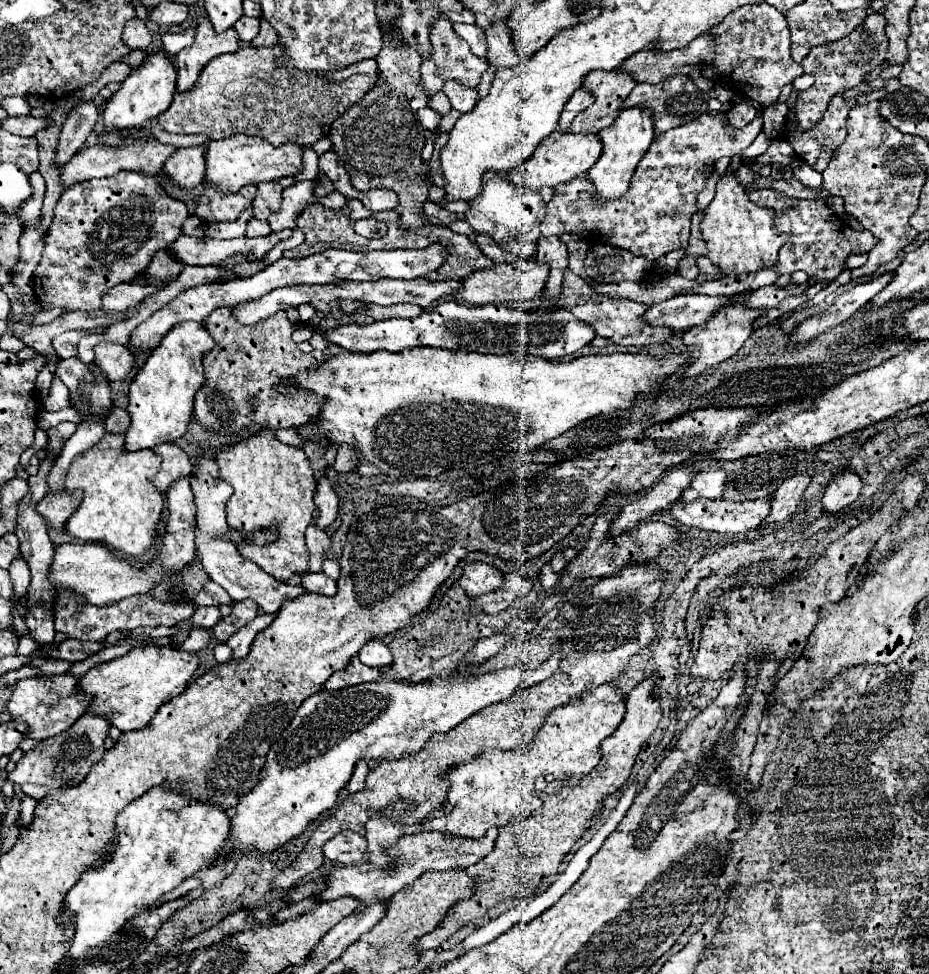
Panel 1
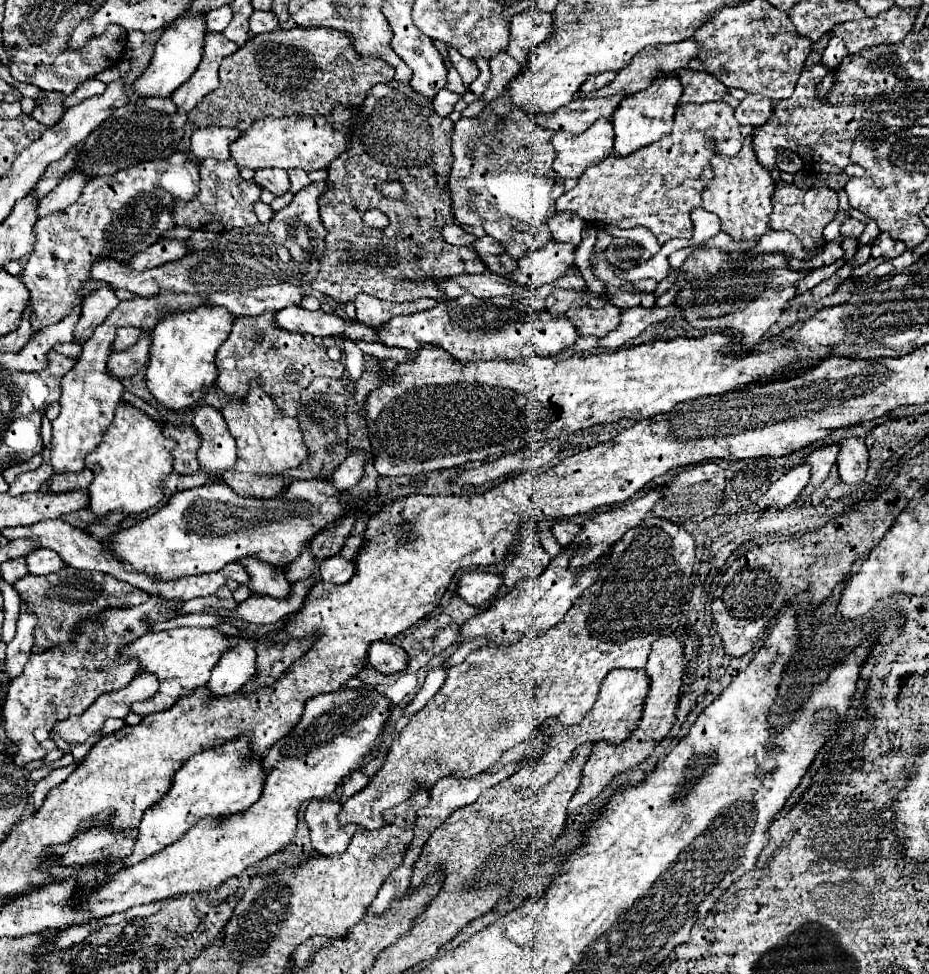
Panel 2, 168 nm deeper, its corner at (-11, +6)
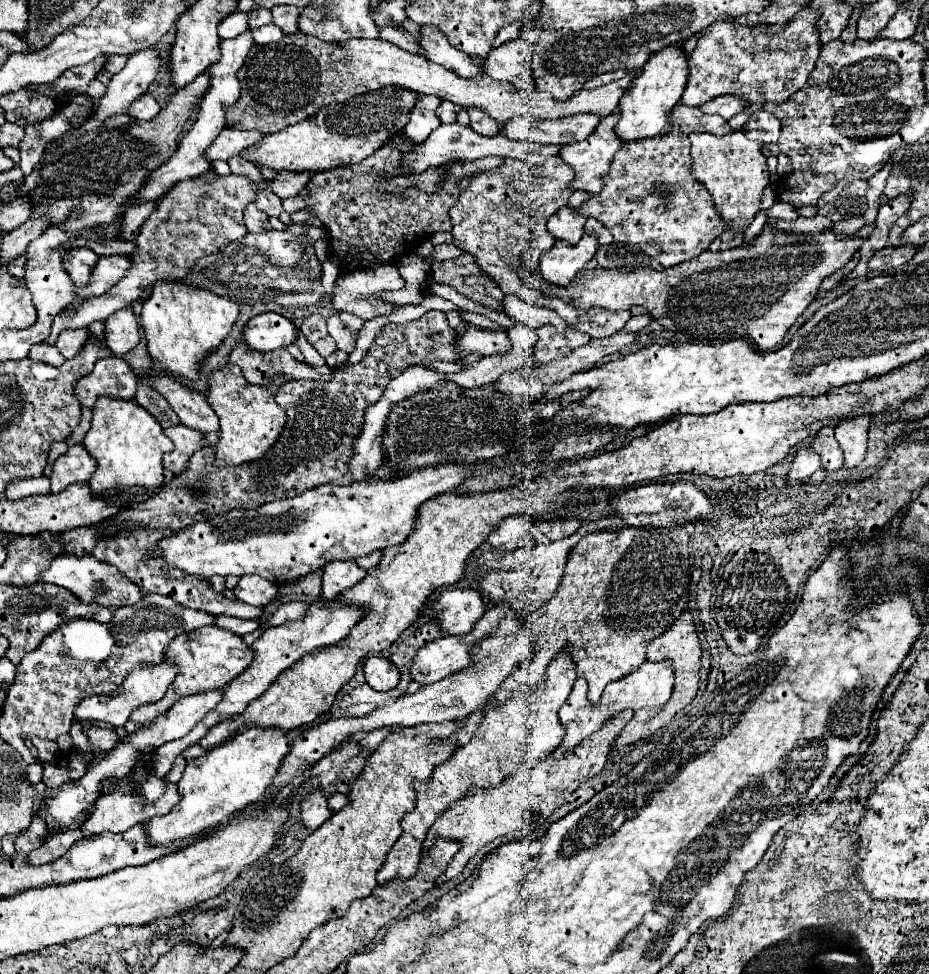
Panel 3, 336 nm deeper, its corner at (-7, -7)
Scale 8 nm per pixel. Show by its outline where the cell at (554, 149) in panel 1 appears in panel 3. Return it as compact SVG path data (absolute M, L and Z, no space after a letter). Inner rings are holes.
M617 112L605 116L599 122L599 126L595 128L595 132L591 136L587 136L583 142L567 144L567 146L563 146L559 150L561 160L565 160L565 164L569 164L573 168L573 172L575 172L575 178L571 180L569 188L573 188L573 190L585 190L585 192L591 192L591 194L595 194L595 192L599 192L603 188L603 176L607 174L615 152L621 148L621 140L617 140L617 136L613 132L617 120L619 120Z

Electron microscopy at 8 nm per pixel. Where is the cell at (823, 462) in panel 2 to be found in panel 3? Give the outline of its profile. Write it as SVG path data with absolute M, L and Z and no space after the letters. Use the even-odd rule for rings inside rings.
M835 426L821 428L817 438L811 444L811 448L815 448L815 452L819 454L821 466L827 474L833 474L835 470L839 470L843 466L843 452L833 436L833 430L835 430Z

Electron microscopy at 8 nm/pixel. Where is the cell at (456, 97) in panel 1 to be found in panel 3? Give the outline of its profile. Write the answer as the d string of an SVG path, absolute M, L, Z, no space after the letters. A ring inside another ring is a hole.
M435 26L421 28L421 42L419 44L421 44L427 60L441 64L443 68L455 72L457 76L463 76L465 80L471 76L485 74L485 70L475 66L475 62L465 52L459 52L457 48L453 48Z

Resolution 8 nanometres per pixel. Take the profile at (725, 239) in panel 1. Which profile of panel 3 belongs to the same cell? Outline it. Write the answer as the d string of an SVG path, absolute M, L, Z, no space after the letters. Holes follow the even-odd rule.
M741 130L723 138L715 138L707 132L691 134L689 138L695 180L701 182L713 196L715 210L719 212L725 230L743 232L761 210L761 196L765 186L769 186L769 168L765 164L761 144L747 140Z

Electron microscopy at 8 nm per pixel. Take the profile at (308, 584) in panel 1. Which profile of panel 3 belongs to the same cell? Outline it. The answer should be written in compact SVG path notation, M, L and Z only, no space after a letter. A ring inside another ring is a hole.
M353 560L331 562L325 566L325 574L323 574L323 596L329 600L335 600L343 590L353 588L363 576L365 576L365 570L359 568Z

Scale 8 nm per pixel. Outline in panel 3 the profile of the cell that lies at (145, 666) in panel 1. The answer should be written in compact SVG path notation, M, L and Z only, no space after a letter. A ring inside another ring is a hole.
M203 626L199 630L179 634L175 640L171 640L171 648L167 648L165 660L171 664L177 664L179 672L177 672L175 680L171 682L169 690L165 692L165 698L161 698L159 702L153 702L153 704L145 704L131 714L131 720L141 726L147 726L147 724L151 724L151 720L157 720L159 716L163 716L163 712L167 712L173 704L177 704L177 700L181 700L185 696L227 686L235 676L239 676L251 664L253 652L249 646L245 646L241 636L237 636L229 630L217 628L217 626Z

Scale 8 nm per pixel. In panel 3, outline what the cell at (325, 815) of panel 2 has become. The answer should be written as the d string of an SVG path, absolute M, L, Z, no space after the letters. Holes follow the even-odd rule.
M319 792L307 796L303 802L301 802L301 820L303 820L303 826L309 830L309 832L315 832L323 822L327 822L329 818L333 816L333 812L329 810L327 806L327 798Z

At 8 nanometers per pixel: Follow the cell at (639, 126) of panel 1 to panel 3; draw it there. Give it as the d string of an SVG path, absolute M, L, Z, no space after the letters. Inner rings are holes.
M681 46L663 48L663 52L655 52L655 56L651 56L651 60L641 68L637 78L633 80L631 88L627 88L623 100L619 100L621 116L615 126L615 134L623 144L667 134L671 130L671 108L681 100L681 94L687 84L687 74L687 58Z

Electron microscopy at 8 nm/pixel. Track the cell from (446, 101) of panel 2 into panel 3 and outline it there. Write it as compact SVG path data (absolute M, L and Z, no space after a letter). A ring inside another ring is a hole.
M443 100L443 102L439 104L439 108L437 108L437 114L439 114L441 124L453 124L457 112L461 112L461 108L459 108L457 104L451 104L449 100Z

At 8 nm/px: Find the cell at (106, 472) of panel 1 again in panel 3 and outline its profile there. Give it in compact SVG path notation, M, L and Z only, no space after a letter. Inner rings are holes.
M105 396L93 406L93 422L83 438L83 446L97 460L97 470L89 480L91 490L95 496L111 500L117 508L149 500L155 490L163 486L163 456L173 450L173 442L165 436L159 422L147 410L137 406L133 400L113 400ZM131 488L145 492L129 492ZM101 492L117 494L105 496Z

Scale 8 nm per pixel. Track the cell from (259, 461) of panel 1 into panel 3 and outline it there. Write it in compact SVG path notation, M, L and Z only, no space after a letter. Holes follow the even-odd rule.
M227 364L225 368L213 372L209 378L209 394L207 402L219 416L221 424L221 438L215 448L215 466L227 468L227 466L239 466L249 464L255 460L261 460L265 452L269 452L271 444L279 440L279 432L283 432L283 424L287 424L287 414L283 408L275 402L273 394L263 386L249 384L239 366Z

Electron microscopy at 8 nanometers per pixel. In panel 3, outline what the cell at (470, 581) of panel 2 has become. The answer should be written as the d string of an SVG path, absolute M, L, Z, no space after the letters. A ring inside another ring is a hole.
M455 588L445 590L437 604L437 618L441 624L441 630L445 634L467 634L471 628L481 620L485 612L483 596L479 596L479 590L473 588Z

